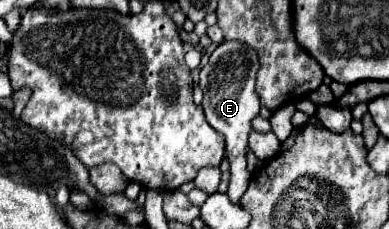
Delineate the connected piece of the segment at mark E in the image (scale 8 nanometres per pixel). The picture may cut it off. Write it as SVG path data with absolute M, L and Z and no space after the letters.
M223 41L209 55L209 63L199 73L199 85L203 89L203 111L211 127L225 135L227 141L227 159L231 163L231 181L227 197L231 203L239 205L251 175L247 171L247 139L251 133L251 121L259 115L261 101L255 91L255 75L259 69L259 57L255 49L241 41Z

